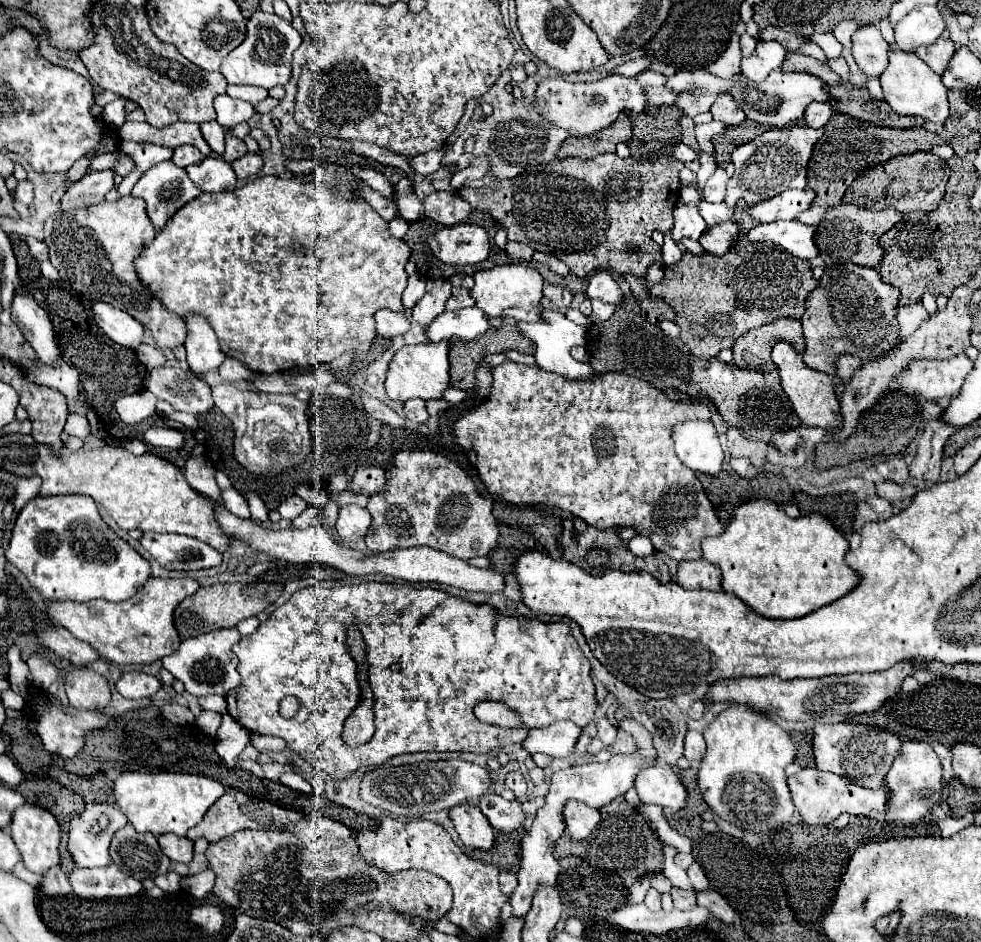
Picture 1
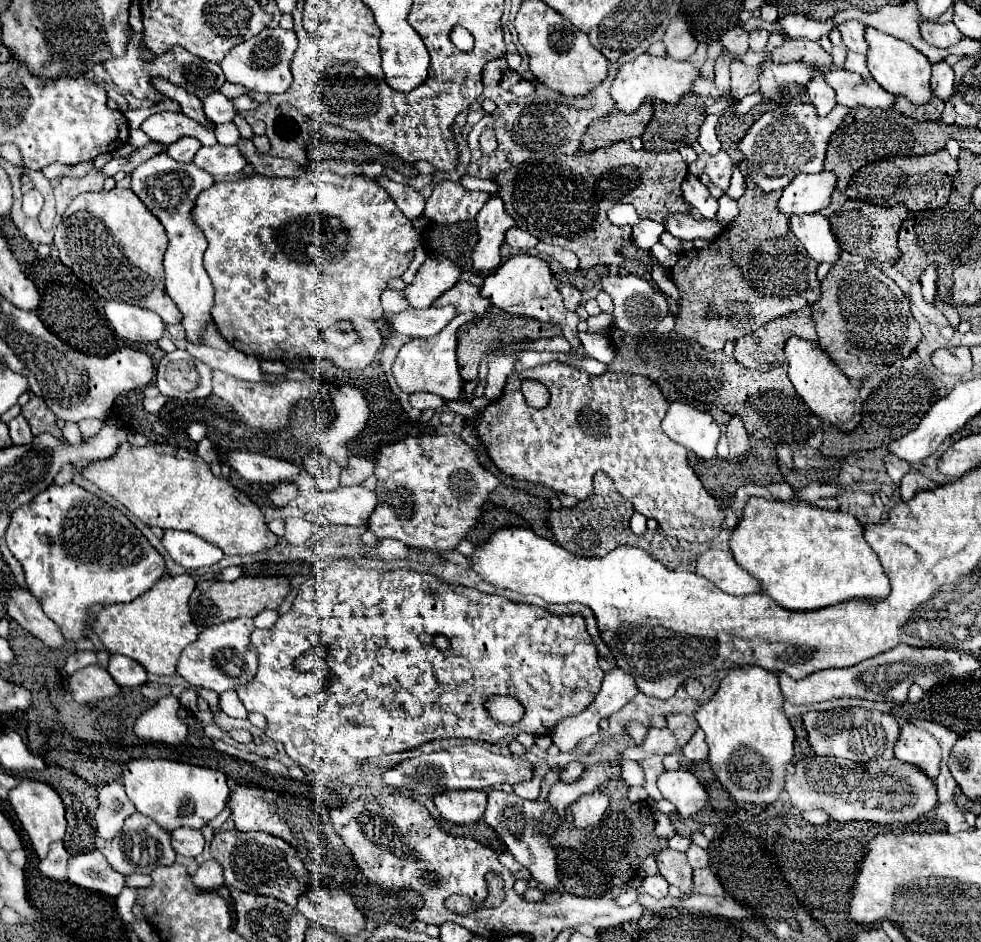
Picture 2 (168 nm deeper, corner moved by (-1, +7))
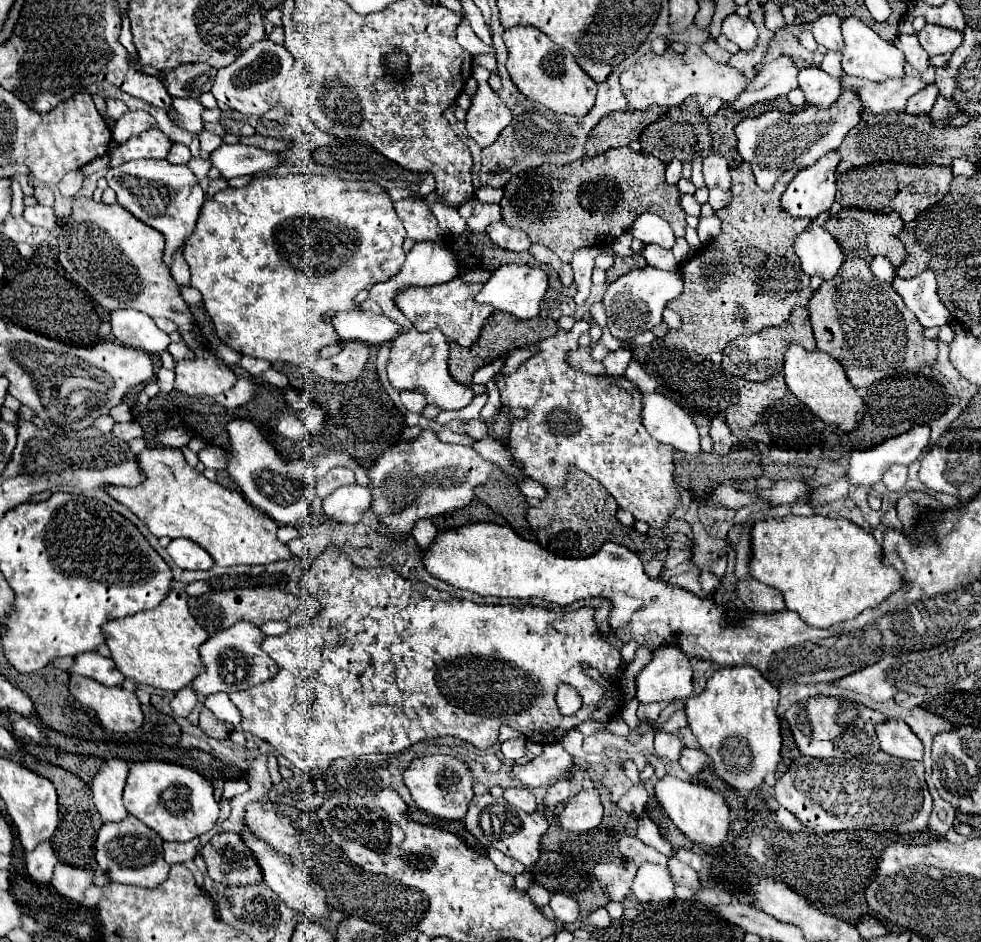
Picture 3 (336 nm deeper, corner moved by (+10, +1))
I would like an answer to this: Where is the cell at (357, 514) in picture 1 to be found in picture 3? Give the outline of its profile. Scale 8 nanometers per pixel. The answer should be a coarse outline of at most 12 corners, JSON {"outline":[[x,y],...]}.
{"outline":[[350,484],[324,498],[322,510],[354,524],[370,508],[368,486]]}

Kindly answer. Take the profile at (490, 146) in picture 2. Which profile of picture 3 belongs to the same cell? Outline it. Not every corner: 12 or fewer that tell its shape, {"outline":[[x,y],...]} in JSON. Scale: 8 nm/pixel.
{"outline":[[473,66],[478,90],[466,130],[486,148],[512,122],[488,86],[488,70]]}

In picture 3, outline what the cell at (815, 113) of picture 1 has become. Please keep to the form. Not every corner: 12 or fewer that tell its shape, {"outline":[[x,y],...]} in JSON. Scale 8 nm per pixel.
{"outline":[[816,66],[802,68],[808,104],[830,106],[842,94],[840,78]]}

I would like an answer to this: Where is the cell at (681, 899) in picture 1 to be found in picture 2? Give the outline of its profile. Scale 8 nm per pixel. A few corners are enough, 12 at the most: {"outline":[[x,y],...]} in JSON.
{"outline":[[655,852],[659,874],[683,894],[693,892],[685,854]]}

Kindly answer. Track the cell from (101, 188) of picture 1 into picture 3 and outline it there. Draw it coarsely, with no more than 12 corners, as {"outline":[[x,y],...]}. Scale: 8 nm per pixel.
{"outline":[[158,128],[112,150],[110,166],[166,158],[174,142]]}

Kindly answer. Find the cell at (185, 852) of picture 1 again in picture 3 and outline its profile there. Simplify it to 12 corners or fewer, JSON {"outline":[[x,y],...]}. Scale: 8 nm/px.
{"outline":[[198,838],[164,842],[164,858],[182,864],[198,854]]}

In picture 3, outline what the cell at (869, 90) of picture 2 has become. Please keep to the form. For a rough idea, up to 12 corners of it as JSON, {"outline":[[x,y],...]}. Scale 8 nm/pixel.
{"outline":[[920,76],[864,82],[842,78],[866,110],[902,112],[908,98],[924,90]]}

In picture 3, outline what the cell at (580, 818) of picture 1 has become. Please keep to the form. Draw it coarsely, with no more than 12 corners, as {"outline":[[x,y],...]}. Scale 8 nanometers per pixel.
{"outline":[[596,788],[580,790],[560,812],[568,832],[594,830],[602,820]]}

